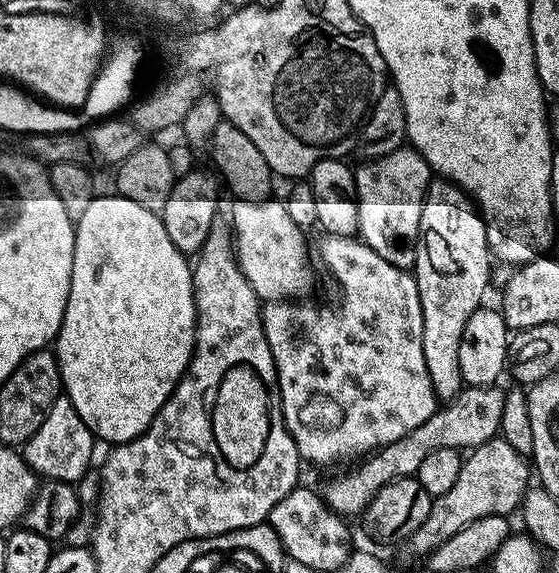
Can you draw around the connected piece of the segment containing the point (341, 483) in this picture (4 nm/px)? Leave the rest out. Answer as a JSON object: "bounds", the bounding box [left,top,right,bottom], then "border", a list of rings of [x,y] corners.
{"bounds":[324,384,506,519],"border":[[[501,384],[466,385],[455,397],[449,398],[434,412],[432,419],[427,419],[416,427],[416,431],[408,431],[396,443],[388,443],[365,458],[351,473],[330,481],[324,488],[324,500],[333,513],[347,519],[357,518],[366,512],[368,503],[376,495],[380,487],[392,483],[401,477],[412,477],[417,474],[420,463],[432,451],[440,451],[440,447],[448,447],[459,451],[469,451],[488,443],[499,436],[500,419],[504,415],[504,399],[506,389]]]}

